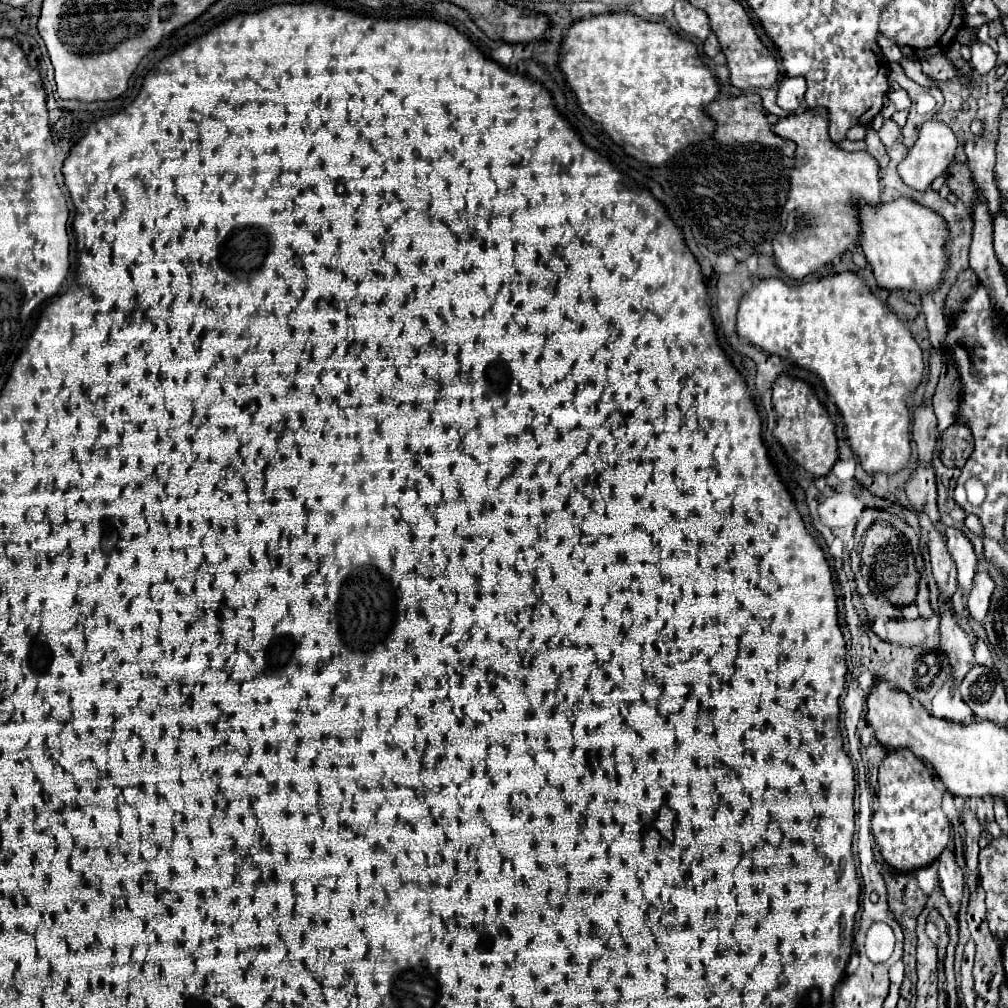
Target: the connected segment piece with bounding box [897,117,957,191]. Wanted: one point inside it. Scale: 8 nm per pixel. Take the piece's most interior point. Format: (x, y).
(934, 149)

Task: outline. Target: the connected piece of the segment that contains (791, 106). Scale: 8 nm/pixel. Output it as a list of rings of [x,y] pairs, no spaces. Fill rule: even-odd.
[[[785,77],[777,87],[777,105],[795,113],[803,105],[805,89],[807,85],[803,77]]]

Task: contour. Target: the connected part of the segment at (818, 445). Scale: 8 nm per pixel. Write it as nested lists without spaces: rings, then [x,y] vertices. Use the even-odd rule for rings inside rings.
[[[779,375],[773,383],[773,409],[777,413],[777,427],[773,433],[787,451],[787,455],[815,479],[825,477],[837,461],[839,451],[835,425],[831,423],[827,409],[821,405],[813,389],[801,379],[795,379],[791,375]]]

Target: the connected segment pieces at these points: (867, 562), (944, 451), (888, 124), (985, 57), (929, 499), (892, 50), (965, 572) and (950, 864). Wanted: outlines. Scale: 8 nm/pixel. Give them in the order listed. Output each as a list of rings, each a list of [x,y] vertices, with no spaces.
[[[877,521],[867,529],[861,549],[861,563],[869,569],[869,587],[875,595],[885,597],[895,607],[905,607],[915,601],[919,573],[915,569],[915,559],[907,539],[895,527]]]
[[[955,421],[941,435],[941,461],[945,467],[963,467],[971,457],[973,437],[967,425]]]
[[[885,119],[879,129],[879,137],[887,149],[899,139],[899,133],[901,133],[901,129],[899,129],[899,125],[893,123],[893,119]]]
[[[973,45],[971,65],[979,75],[987,75],[997,65],[997,53],[989,45]]]
[[[917,467],[915,475],[905,485],[907,499],[917,513],[927,513],[939,525],[939,511],[937,511],[937,487],[935,487],[935,473],[931,469]]]
[[[879,35],[879,47],[881,47],[881,51],[883,51],[883,55],[885,55],[885,59],[887,61],[895,61],[895,63],[899,63],[901,61],[901,51],[899,51],[899,47],[895,45],[895,43],[891,43],[887,37],[883,37],[883,35]]]
[[[945,529],[945,535],[947,535],[947,549],[949,549],[949,555],[957,567],[957,581],[959,581],[959,589],[963,593],[969,593],[971,591],[971,585],[973,585],[973,575],[975,575],[975,565],[977,565],[977,557],[975,557],[975,551],[973,551],[973,545],[971,541],[965,537],[963,531],[959,529]]]
[[[945,849],[939,857],[939,881],[945,899],[951,907],[961,903],[963,897],[963,871],[959,869],[951,849]]]

